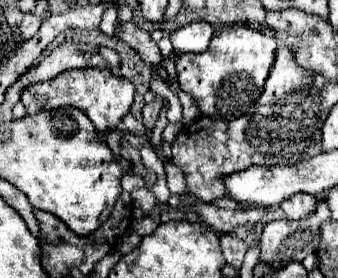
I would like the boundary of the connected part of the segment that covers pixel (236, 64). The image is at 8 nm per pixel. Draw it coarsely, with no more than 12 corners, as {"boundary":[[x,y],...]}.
{"boundary":[[246,23],[178,57],[178,83],[206,117],[260,99],[276,39]]}

